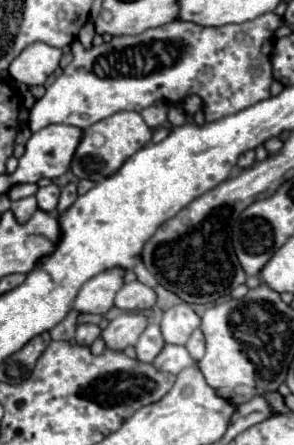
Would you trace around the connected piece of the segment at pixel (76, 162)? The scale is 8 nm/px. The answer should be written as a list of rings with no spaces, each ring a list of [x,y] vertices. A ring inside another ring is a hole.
[[[118,111],[112,117],[90,125],[84,131],[84,137],[76,149],[70,169],[78,179],[102,181],[114,175],[122,167],[122,163],[138,149],[142,149],[150,139],[152,139],[152,129],[144,123],[144,119],[136,111]]]

